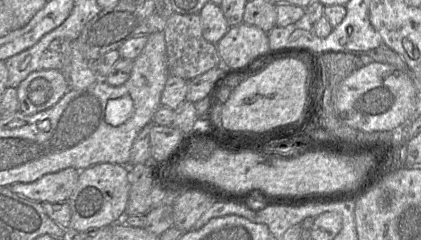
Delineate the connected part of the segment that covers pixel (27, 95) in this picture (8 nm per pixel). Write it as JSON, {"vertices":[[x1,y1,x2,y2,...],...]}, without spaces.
{"vertices":[[37,70,16,88,19,112,33,115,53,107,69,90,69,82,59,70]]}

